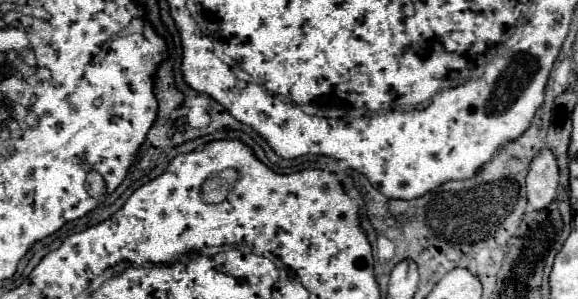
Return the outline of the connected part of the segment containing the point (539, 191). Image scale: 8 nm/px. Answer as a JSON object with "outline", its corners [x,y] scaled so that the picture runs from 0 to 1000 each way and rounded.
{"outline":[[[941,498],[938,518],[931,518],[917,552],[910,592],[910,632],[913,632],[913,679],[927,706],[945,699],[962,666],[965,545],[952,498]]]}

